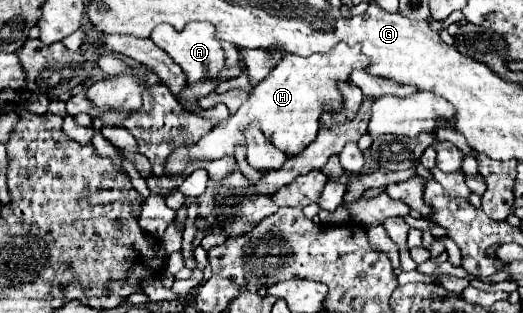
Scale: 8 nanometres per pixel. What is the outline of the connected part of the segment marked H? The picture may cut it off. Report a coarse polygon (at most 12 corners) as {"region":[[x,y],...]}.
{"region":[[358,47],[284,55],[246,103],[194,145],[180,145],[166,175],[246,149],[258,123],[284,153],[340,111],[338,81],[366,67]]}

